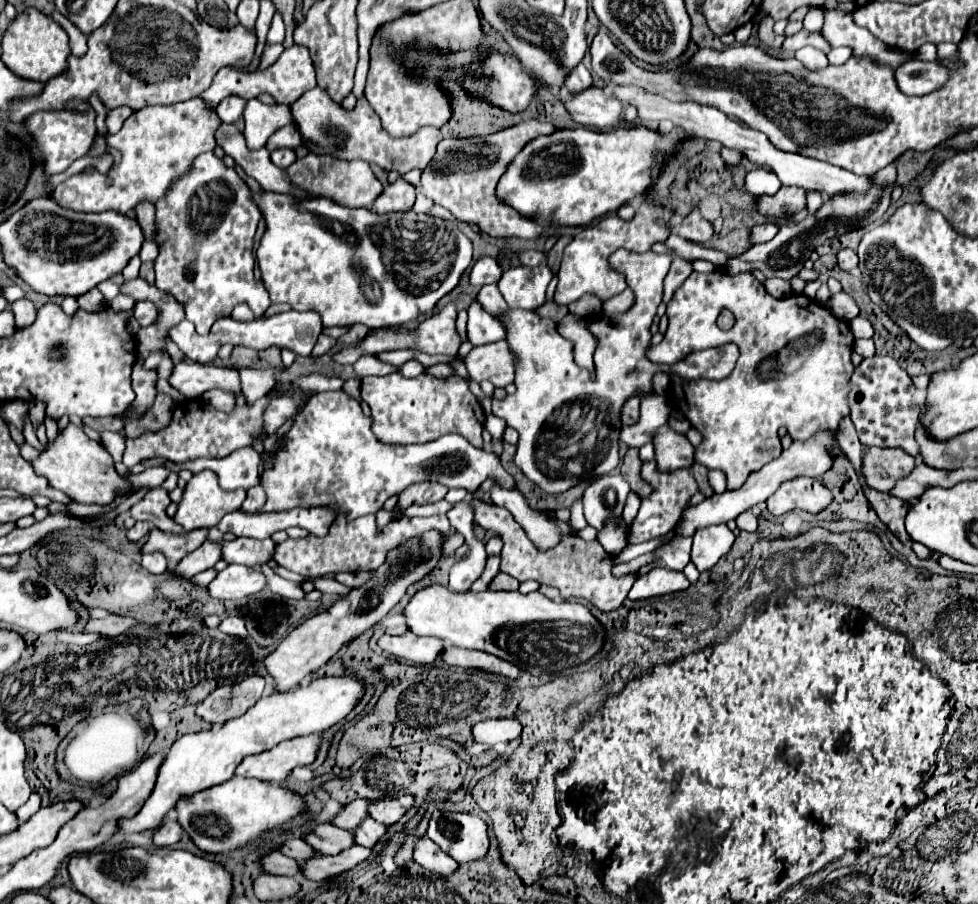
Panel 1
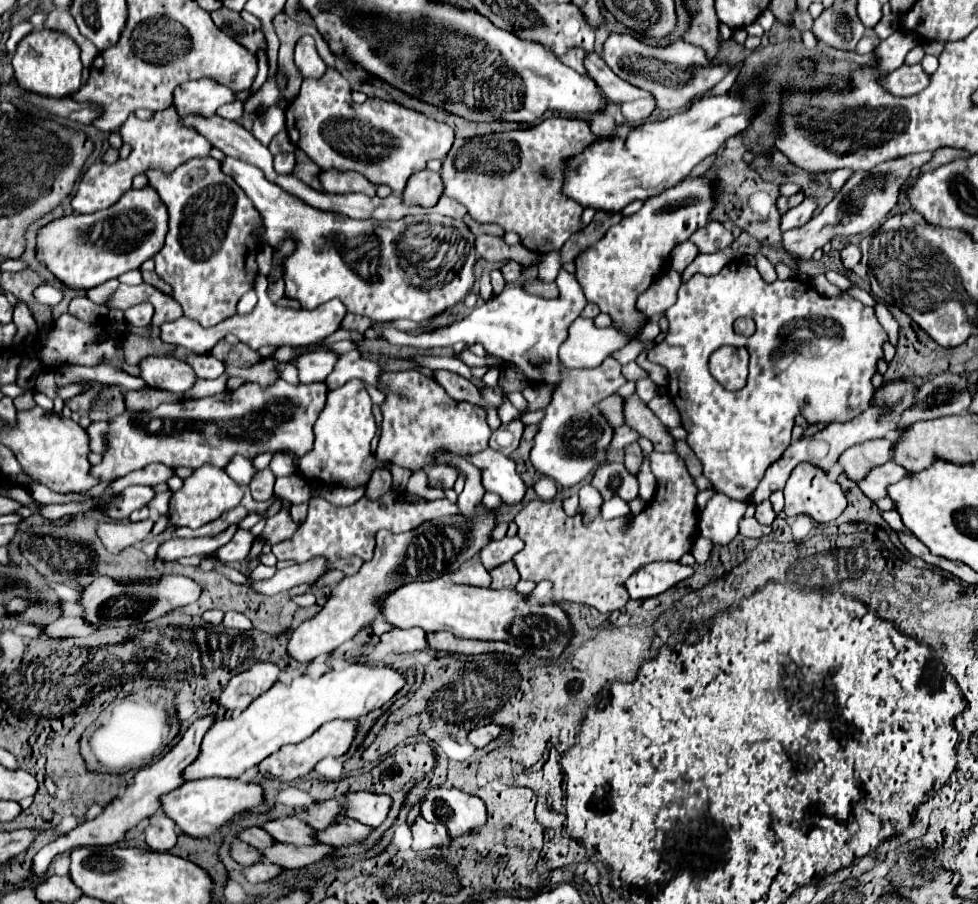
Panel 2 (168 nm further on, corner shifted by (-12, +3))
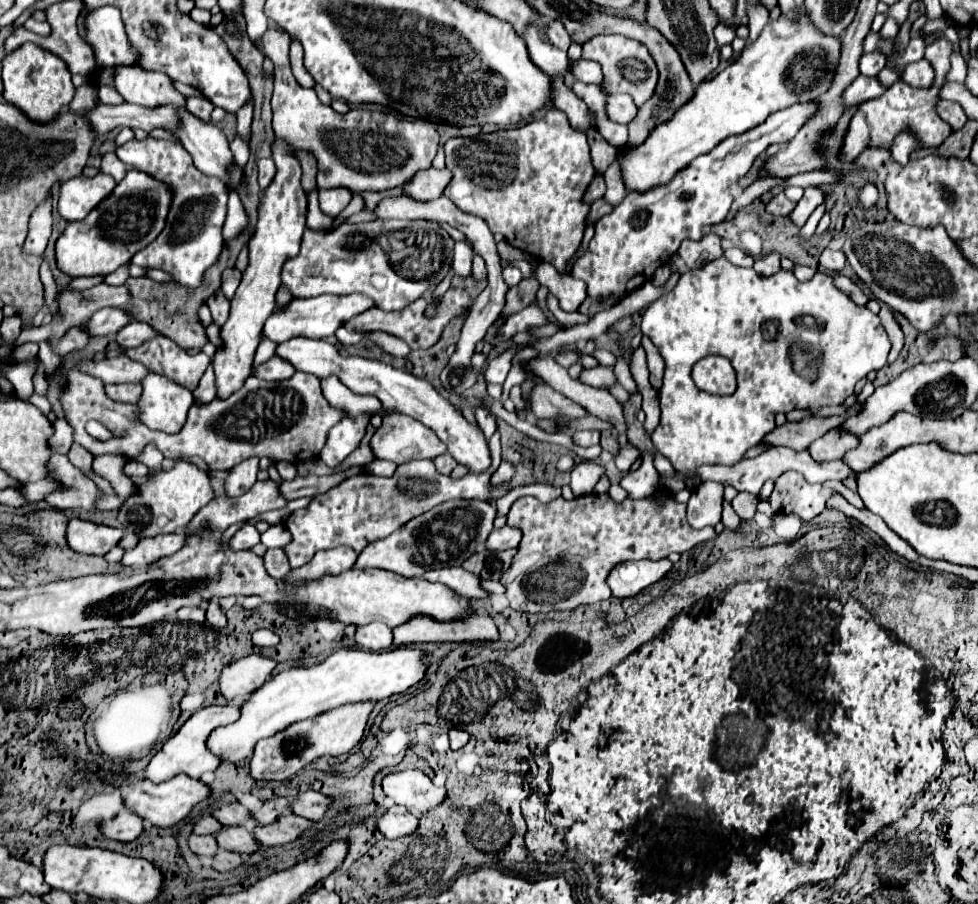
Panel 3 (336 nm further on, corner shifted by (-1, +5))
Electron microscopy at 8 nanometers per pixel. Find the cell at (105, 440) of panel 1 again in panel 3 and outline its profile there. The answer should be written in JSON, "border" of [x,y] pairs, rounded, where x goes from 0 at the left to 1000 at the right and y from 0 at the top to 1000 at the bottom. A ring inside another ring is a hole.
{"border":[[[54,463],[54,481],[50,483],[50,492],[56,501],[69,503],[75,490],[75,475],[66,468],[66,463]]]}

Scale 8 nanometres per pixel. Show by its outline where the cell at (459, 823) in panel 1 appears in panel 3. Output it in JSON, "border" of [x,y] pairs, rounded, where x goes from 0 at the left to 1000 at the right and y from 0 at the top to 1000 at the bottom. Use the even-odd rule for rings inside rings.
{"border":[[[428,851],[404,853],[392,860],[390,871],[396,882],[422,899],[433,899],[447,893],[455,884],[455,871],[445,871]]]}

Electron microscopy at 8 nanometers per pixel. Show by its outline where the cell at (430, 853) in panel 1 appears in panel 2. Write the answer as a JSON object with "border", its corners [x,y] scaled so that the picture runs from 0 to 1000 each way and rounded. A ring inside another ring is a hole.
{"border":[[[427,904],[425,910],[421,913],[421,924],[423,924],[421,939],[425,939],[425,941],[434,941],[434,939],[442,939],[442,937],[454,937],[460,930],[454,913],[438,910],[431,904]]]}

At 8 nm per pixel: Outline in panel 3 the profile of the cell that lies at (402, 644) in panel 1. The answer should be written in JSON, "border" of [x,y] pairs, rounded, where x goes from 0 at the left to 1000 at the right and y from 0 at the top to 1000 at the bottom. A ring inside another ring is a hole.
{"border":[[[377,689],[377,691],[371,691],[371,694],[365,694],[363,698],[363,705],[361,709],[371,716],[371,718],[377,718],[377,720],[392,720],[392,718],[398,718],[400,716],[400,696],[394,694],[392,689]]]}

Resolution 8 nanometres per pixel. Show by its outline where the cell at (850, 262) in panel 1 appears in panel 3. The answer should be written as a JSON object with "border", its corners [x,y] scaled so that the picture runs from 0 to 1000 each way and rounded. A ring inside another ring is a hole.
{"border":[[[844,275],[842,280],[839,280],[839,284],[837,284],[837,291],[844,295],[844,298],[848,298],[848,300],[860,300],[862,298],[862,293],[864,293],[864,282],[862,282],[862,278],[852,278],[852,275]]]}

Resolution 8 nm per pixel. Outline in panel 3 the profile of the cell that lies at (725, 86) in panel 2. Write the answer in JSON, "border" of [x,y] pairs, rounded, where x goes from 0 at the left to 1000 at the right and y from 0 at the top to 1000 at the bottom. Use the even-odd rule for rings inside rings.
{"border":[[[764,6],[764,19],[766,19],[766,25],[764,25],[764,30],[766,30],[766,48],[770,48],[776,41],[778,32],[784,28],[786,12],[782,8]]]}

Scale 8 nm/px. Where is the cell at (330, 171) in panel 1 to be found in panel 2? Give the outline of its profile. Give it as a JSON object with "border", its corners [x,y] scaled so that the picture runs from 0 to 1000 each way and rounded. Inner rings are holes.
{"border":[[[342,189],[342,213],[374,213],[374,216],[384,216],[387,205],[380,205],[370,191],[344,191]]]}

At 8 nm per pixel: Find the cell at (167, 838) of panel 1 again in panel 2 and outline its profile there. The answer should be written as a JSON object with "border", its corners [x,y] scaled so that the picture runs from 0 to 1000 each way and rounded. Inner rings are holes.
{"border":[[[164,894],[147,915],[149,933],[160,941],[174,941],[182,930],[182,915]]]}

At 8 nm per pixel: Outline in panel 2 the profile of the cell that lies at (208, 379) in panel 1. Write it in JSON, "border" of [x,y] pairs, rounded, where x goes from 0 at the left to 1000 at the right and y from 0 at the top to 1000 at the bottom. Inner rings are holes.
{"border":[[[149,395],[143,402],[143,417],[153,428],[170,430],[182,437],[194,433],[202,421],[196,406],[180,395]]]}

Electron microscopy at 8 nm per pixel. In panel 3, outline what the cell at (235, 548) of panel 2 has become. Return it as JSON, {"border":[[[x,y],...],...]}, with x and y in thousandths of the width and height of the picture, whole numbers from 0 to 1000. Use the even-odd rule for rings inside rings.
{"border":[[[251,581],[248,585],[244,585],[236,596],[234,603],[236,607],[244,610],[244,607],[257,607],[265,601],[265,587],[261,585],[261,581]]]}

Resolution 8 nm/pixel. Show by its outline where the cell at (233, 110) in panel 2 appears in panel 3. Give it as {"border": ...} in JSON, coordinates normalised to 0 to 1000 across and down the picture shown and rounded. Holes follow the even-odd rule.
{"border":[[[191,107],[189,121],[191,121],[193,125],[201,127],[203,132],[214,134],[214,127],[216,127],[216,123],[218,123],[218,116],[216,116],[210,107]]]}

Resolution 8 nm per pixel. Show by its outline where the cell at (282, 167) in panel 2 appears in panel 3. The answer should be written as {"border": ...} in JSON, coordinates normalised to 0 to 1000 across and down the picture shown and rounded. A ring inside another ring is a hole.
{"border":[[[265,176],[263,178],[263,187],[265,187],[265,196],[263,196],[265,207],[273,209],[273,205],[277,202],[277,198],[281,194],[281,183],[279,183],[277,176]]]}

